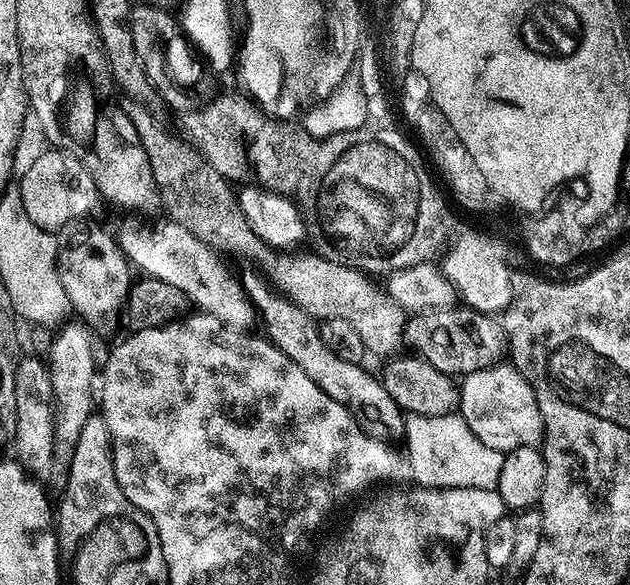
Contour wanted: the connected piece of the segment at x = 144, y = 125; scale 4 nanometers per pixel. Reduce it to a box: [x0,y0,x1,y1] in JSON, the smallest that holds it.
[119,98,408,355]

